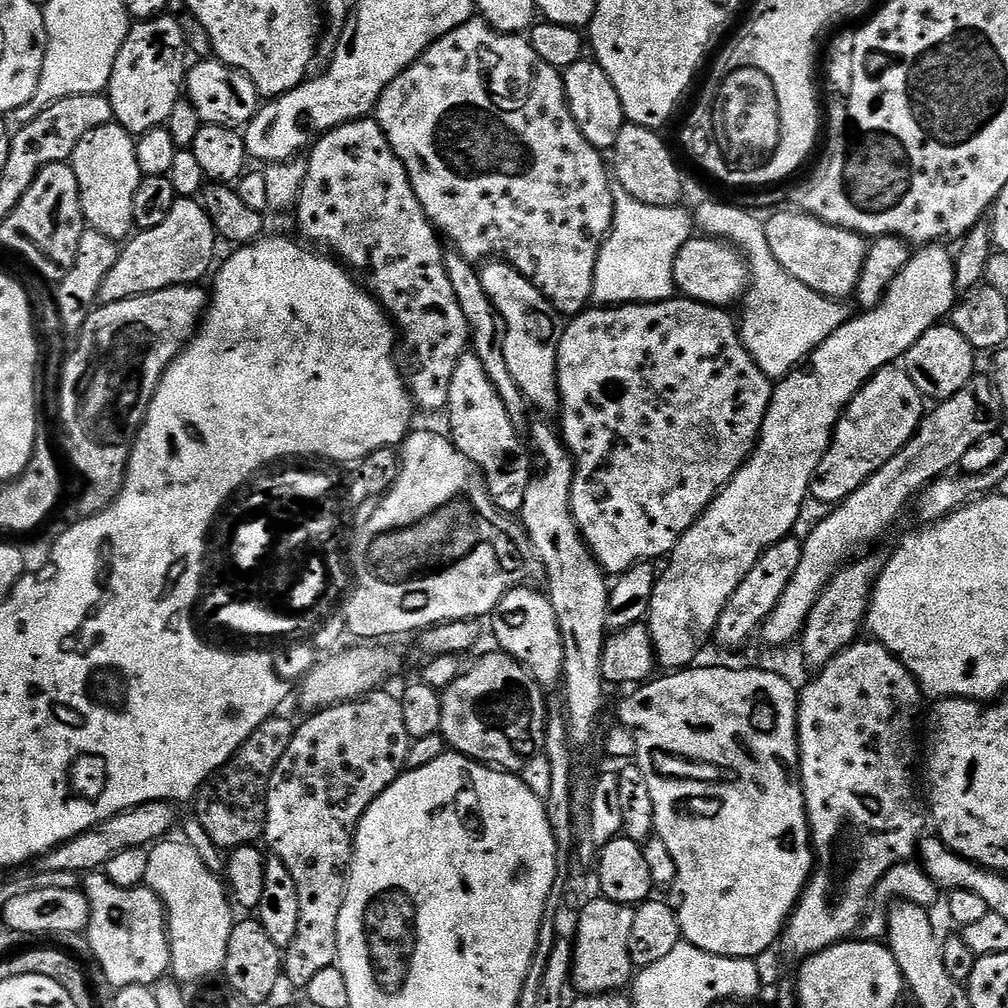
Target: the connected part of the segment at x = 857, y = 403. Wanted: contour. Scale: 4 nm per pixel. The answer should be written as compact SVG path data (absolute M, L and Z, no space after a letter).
M903 366L880 368L867 380L860 393L849 402L843 416L836 423L832 444L812 479L811 499L820 504L835 506L861 488L898 450L908 445L909 438L920 427L926 415L926 397L910 379Z

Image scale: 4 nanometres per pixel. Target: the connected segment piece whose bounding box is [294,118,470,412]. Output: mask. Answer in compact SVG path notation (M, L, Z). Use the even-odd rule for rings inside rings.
M372 118L355 120L324 133L312 145L306 159L309 169L294 208L301 230L313 240L313 245L323 246L341 264L358 274L359 283L392 317L393 325L399 329L398 367L413 401L428 412L447 409L450 378L454 378L461 356L470 348L468 319L462 314L462 306L458 306L450 278L446 278L441 237L418 202L414 186L410 186L406 166L398 154L394 154L386 134Z

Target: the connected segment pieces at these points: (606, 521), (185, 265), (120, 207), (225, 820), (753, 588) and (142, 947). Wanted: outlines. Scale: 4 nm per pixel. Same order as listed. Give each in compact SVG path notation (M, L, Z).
M661 298L654 304L622 304L619 306L592 306L580 313L579 316L571 317L567 321L566 327L560 333L560 345L558 346L558 362L556 363L556 377L560 387L560 402L562 405L562 435L564 443L567 444L569 452L576 466L576 476L572 480L572 517L576 520L576 525L580 527L580 533L583 534L584 540L588 543L589 550L592 551L593 558L600 563L601 568L608 574L619 574L630 570L635 564L645 562L656 562L656 559L667 557L674 550L674 546L680 541L680 536L690 530L690 526L701 516L710 506L710 502L716 497L722 489L728 485L730 478L748 461L752 455L753 448L756 447L757 440L760 439L760 427L766 418L766 410L772 401L773 381L765 374L760 367L754 362L752 355L746 350L746 346L740 340L738 324L735 319L732 320L727 316L723 307L715 304L703 304L697 300L679 298L680 300L667 300Z
M178 198L169 216L159 226L137 231L121 247L118 262L100 287L99 303L126 302L135 296L154 294L174 286L196 286L200 279L211 273L212 259L216 256L218 237L215 226L210 222L203 203L196 198Z
M113 122L106 126L98 126L98 130L90 130L90 134L82 137L82 142L78 142L70 161L74 178L78 178L85 225L99 230L102 234L106 234L106 238L117 242L127 241L134 232L134 194L138 194L138 186L142 179L138 166L136 142L137 137L126 131L121 124Z
M283 714L262 722L262 726L246 738L243 746L225 762L224 767L196 793L194 815L221 850L255 845L264 840L270 778L274 774L274 766L282 759L282 754L286 754L290 742L294 742L296 730L297 725L291 724Z
M789 538L779 540L761 554L754 570L746 574L738 590L734 590L730 602L726 602L716 623L714 640L724 648L740 648L755 632L757 635L761 631L765 618L778 606L790 578L794 578L794 570L798 570L798 562L802 562L803 549L799 539Z
M103 871L83 877L82 891L90 902L90 922L86 929L88 944L104 971L104 976L119 990L135 984L155 985L170 972L168 917L164 903L151 888L114 886Z

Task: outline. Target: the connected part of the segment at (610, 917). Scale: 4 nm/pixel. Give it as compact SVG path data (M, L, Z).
M595 898L580 912L580 921L576 924L576 936L572 945L572 978L570 981L577 993L586 996L602 996L616 994L629 987L634 976L632 959L630 958L630 926L634 923L634 911L627 904L610 902L603 898Z

